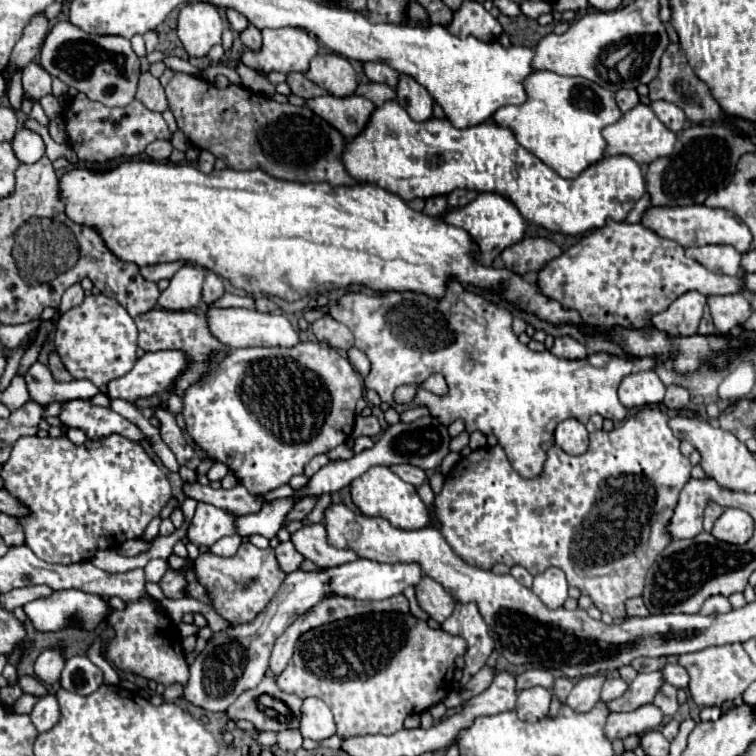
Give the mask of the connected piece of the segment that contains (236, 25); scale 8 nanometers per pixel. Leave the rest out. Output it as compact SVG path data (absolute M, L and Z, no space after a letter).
M226 9L226 19L228 19L230 27L236 29L236 31L244 31L246 25L248 25L248 19L242 13L234 11L234 9Z

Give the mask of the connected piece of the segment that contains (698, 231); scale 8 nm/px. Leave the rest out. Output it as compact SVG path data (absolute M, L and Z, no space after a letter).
M692 205L688 209L648 209L642 217L642 225L652 229L656 235L664 239L672 239L680 243L682 247L696 247L696 245L732 245L738 253L744 253L750 249L752 243L752 233L736 217L734 213L726 209L710 209L706 205Z

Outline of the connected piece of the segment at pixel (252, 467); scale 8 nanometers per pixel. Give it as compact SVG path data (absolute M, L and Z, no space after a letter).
M304 341L292 349L242 347L232 351L208 377L188 387L182 397L182 415L188 435L212 459L226 463L250 493L264 495L300 475L314 455L326 453L348 439L354 425L354 407L362 395L364 385L350 361L324 343Z

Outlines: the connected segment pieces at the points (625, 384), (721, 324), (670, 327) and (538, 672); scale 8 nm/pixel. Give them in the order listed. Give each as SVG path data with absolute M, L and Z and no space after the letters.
M654 371L632 373L622 379L618 397L624 407L640 407L650 403L660 403L664 399L664 383Z
M736 293L736 297L712 295L708 297L708 307L712 313L712 321L720 335L730 333L734 327L740 327L752 313L748 295Z
M684 293L664 313L652 317L652 327L672 337L694 335L702 319L704 305L706 297L702 293Z
M530 669L530 671L524 671L522 675L518 675L516 687L518 687L518 691L528 689L528 687L536 687L536 685L552 689L554 681L556 679L554 679L554 675L548 669Z

